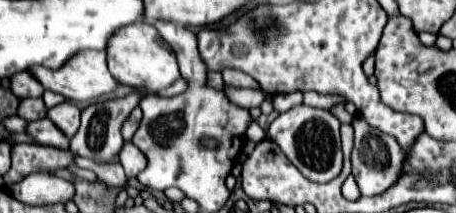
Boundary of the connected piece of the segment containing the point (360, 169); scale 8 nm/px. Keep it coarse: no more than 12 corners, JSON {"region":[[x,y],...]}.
{"region":[[354,122],[352,176],[362,196],[390,188],[402,170],[398,140]]}

